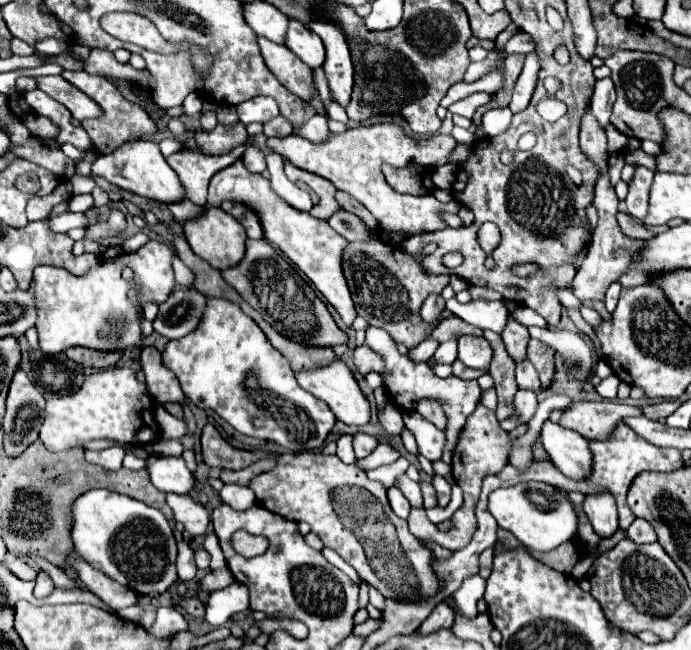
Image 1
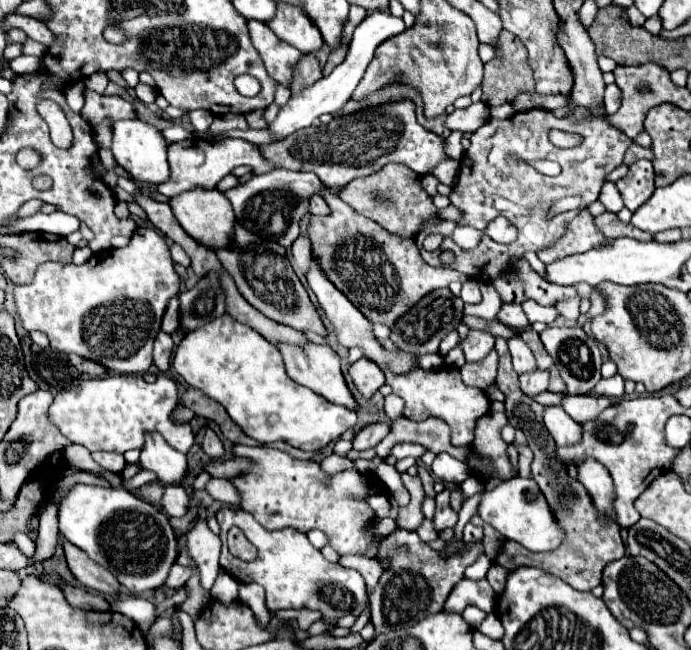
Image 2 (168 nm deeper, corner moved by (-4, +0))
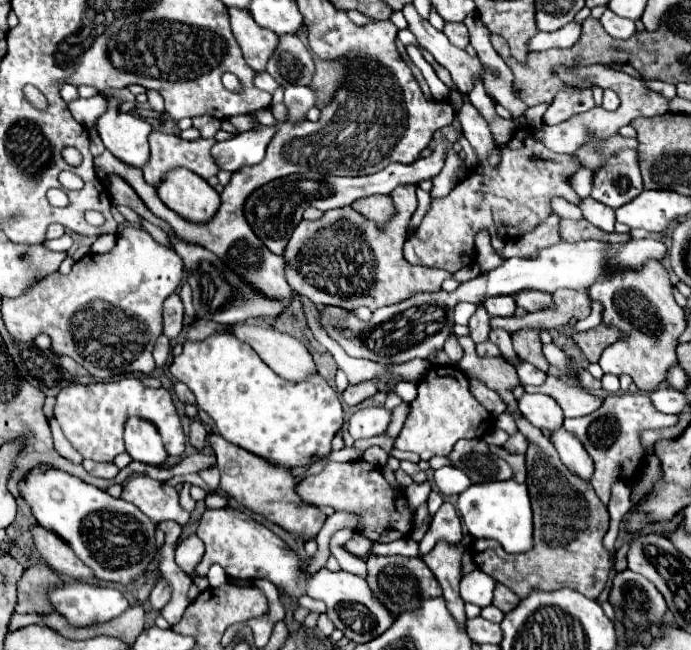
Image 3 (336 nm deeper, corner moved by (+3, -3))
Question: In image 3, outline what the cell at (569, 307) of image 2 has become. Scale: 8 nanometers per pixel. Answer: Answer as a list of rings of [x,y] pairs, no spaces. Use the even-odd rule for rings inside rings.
[[[521,291],[515,295],[515,301],[519,307],[527,311],[543,311],[543,309],[553,307],[553,297],[541,291]]]

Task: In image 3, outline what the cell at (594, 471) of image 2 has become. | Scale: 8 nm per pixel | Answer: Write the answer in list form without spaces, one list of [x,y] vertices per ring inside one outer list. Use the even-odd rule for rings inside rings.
[[[561,427],[559,431],[551,433],[551,441],[553,441],[557,453],[561,455],[561,461],[565,463],[565,467],[571,473],[577,473],[577,477],[581,477],[585,481],[589,481],[593,477],[593,471],[595,471],[593,459],[569,431],[565,431]]]

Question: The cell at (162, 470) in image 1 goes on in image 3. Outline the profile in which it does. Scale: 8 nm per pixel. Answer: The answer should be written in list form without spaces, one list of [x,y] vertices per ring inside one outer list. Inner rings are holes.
[[[129,419],[125,425],[125,447],[133,461],[163,467],[165,459],[169,457],[165,453],[165,447],[161,443],[161,435],[157,429],[143,419]]]

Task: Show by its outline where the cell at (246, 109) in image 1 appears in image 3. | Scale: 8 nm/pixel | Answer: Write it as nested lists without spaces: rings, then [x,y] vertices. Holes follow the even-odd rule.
[[[257,73],[257,75],[255,75],[255,85],[257,85],[259,89],[263,89],[263,91],[269,91],[269,93],[273,93],[275,89],[279,89],[277,81],[275,81],[269,73]]]

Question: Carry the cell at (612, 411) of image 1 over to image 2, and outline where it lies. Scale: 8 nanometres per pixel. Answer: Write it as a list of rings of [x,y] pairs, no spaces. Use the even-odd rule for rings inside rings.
[[[562,392],[562,404],[560,404],[566,414],[570,414],[572,420],[578,424],[584,424],[588,420],[594,420],[602,410],[610,406],[610,400],[606,396],[596,396],[596,394],[584,394],[584,396],[570,396]]]

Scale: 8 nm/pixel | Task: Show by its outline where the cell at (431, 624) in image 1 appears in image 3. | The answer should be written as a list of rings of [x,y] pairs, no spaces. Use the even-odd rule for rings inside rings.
[[[473,569],[473,573],[467,573],[461,579],[461,599],[465,603],[487,607],[493,599],[493,585],[493,577],[489,577],[481,569]]]

